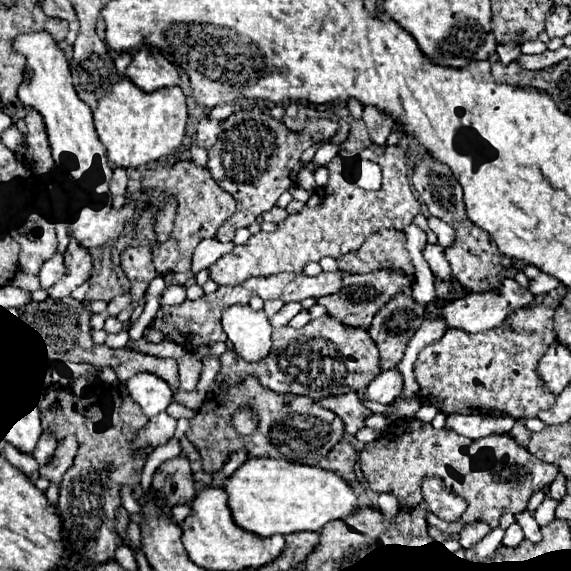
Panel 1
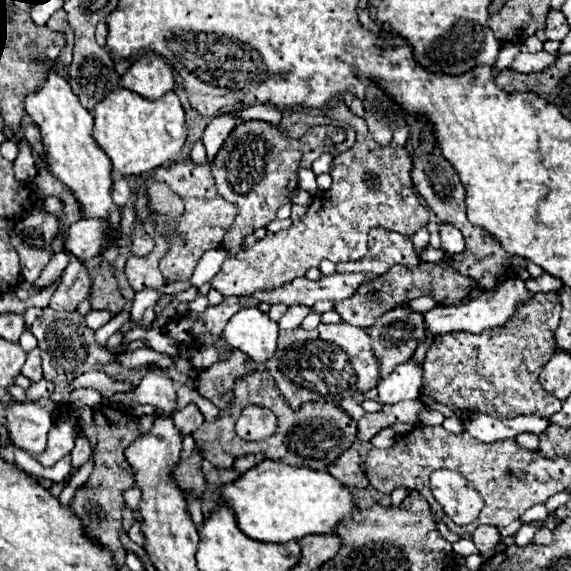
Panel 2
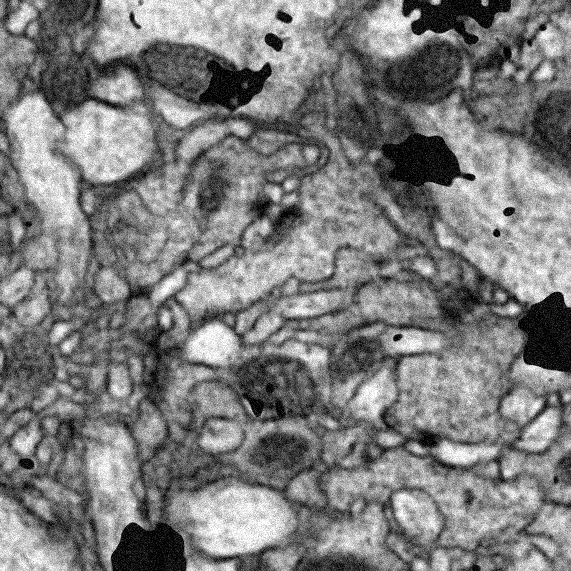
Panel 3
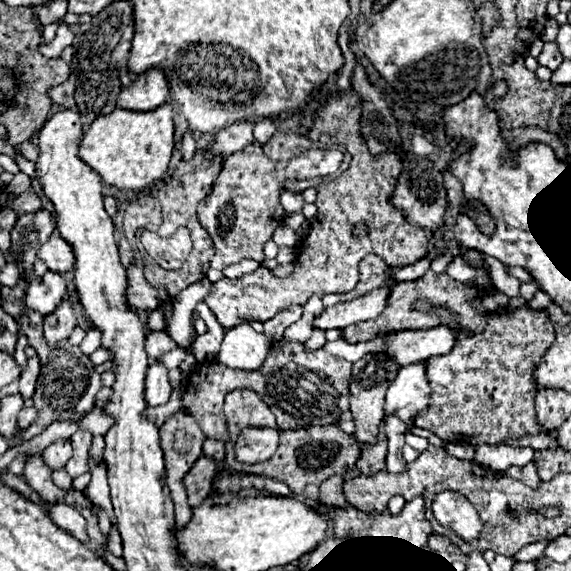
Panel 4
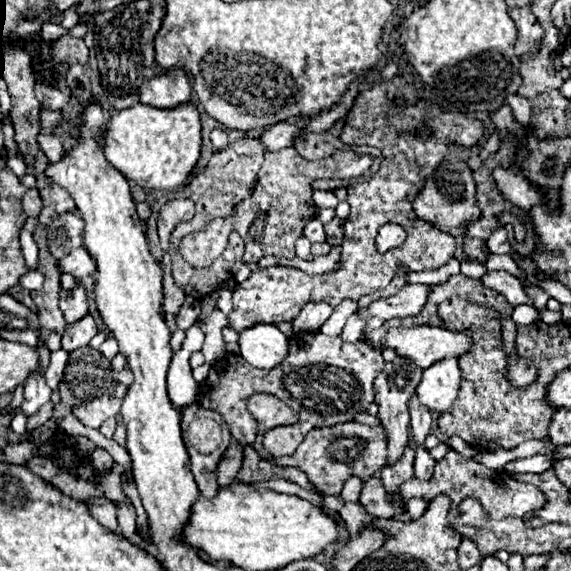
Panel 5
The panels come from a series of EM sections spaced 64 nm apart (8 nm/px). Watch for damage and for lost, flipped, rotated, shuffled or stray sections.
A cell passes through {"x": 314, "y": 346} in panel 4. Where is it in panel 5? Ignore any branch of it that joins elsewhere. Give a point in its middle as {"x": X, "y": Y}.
{"x": 351, "y": 333}

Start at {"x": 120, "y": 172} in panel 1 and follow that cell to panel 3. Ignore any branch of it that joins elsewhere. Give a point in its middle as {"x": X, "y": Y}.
{"x": 89, "y": 199}

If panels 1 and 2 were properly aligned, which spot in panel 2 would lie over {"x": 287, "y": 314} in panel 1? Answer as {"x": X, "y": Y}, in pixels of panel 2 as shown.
{"x": 294, "y": 319}

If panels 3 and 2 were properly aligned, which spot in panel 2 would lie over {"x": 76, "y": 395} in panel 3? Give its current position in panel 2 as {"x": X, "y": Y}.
{"x": 112, "y": 385}

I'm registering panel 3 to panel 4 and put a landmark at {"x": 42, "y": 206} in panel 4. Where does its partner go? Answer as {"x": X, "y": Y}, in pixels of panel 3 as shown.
{"x": 15, "y": 207}

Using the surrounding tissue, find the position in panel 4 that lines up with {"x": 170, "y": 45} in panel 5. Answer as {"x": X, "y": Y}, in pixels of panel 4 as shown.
{"x": 146, "y": 46}

